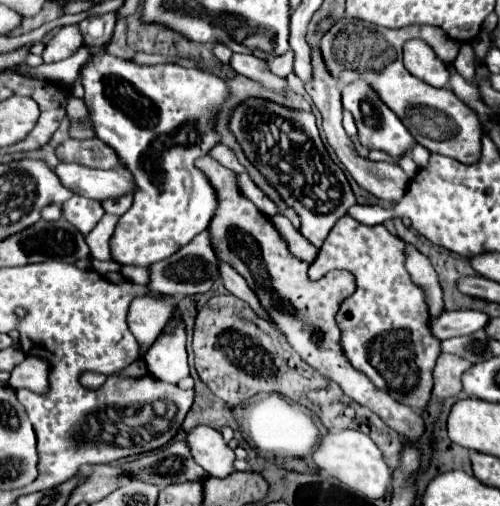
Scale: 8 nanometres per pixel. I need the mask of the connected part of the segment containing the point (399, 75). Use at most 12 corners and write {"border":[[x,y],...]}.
{"border":[[342,17],[320,41],[334,79],[368,83],[430,153],[478,163],[484,125],[412,77],[408,39],[452,63],[439,27]]}

